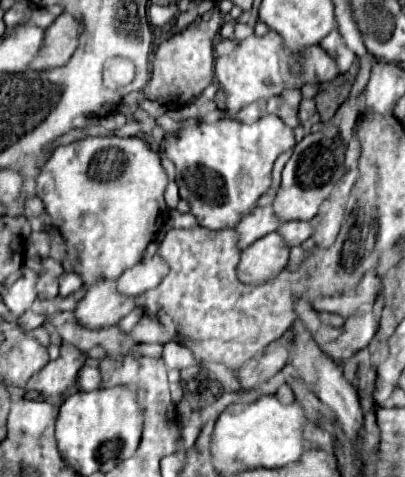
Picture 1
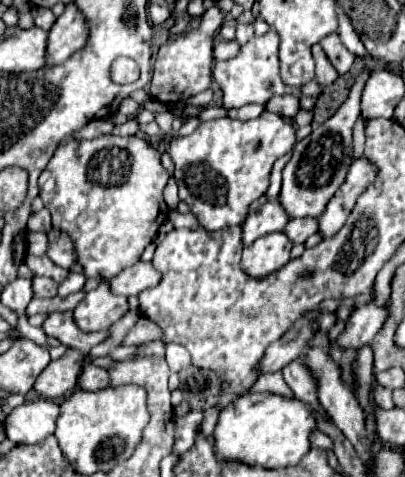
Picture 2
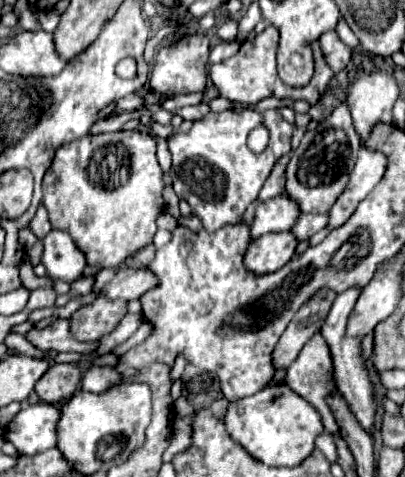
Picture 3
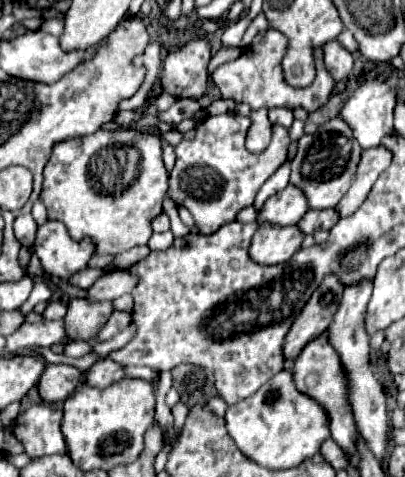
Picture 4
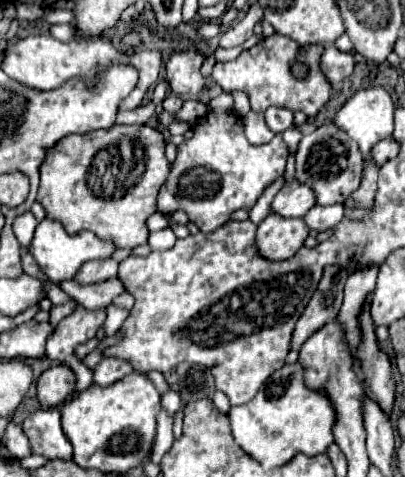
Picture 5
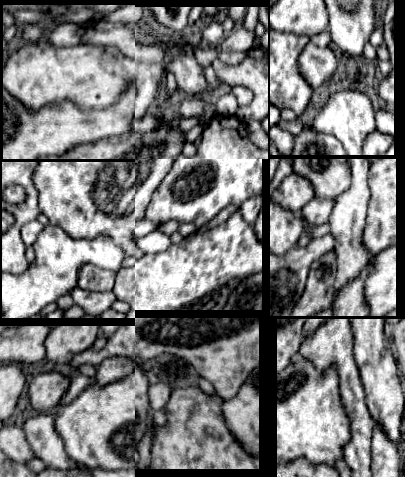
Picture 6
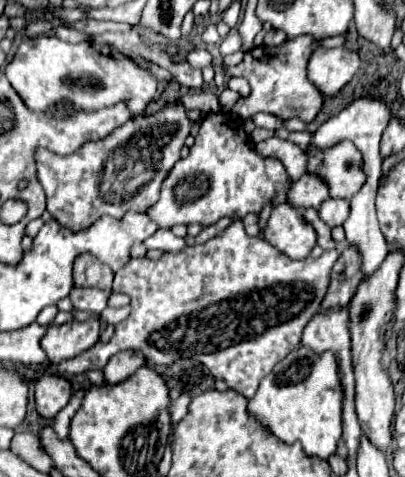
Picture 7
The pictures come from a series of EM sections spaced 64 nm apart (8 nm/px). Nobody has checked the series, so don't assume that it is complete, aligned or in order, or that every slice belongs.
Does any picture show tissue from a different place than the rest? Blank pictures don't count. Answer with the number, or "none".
none

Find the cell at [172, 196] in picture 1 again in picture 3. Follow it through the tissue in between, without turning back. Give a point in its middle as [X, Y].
[163, 155]

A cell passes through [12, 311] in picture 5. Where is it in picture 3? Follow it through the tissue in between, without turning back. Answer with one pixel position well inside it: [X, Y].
[7, 304]

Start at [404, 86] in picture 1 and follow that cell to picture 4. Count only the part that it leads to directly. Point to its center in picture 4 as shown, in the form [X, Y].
[370, 112]

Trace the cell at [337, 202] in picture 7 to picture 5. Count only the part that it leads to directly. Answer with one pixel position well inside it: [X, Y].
[321, 218]

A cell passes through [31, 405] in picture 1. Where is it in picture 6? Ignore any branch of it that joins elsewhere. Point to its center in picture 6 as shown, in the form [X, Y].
[39, 431]

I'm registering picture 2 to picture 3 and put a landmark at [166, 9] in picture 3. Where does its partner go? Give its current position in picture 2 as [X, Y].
[170, 10]

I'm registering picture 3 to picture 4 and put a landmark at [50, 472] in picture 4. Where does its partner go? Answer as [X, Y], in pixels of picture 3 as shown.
[47, 474]

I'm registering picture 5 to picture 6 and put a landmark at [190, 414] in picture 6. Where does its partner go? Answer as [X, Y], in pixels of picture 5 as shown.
[202, 426]

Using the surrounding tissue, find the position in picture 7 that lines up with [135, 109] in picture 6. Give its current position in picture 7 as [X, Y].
[135, 101]

